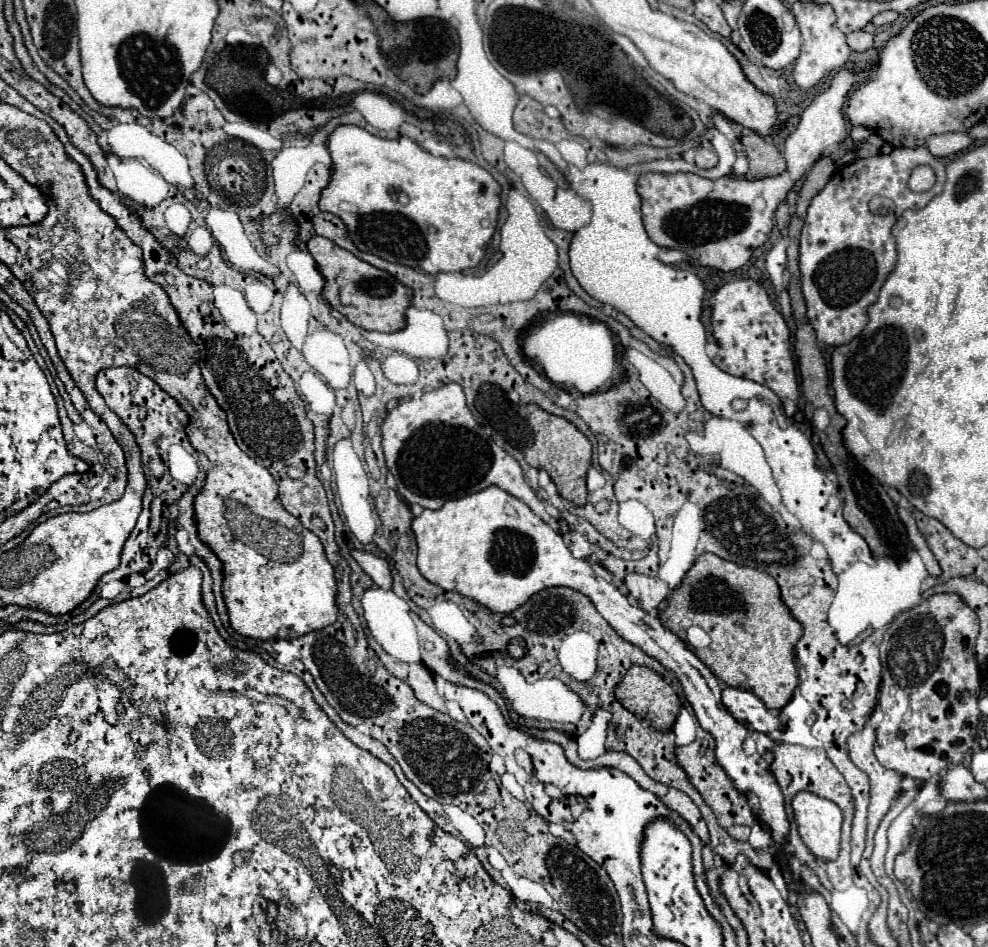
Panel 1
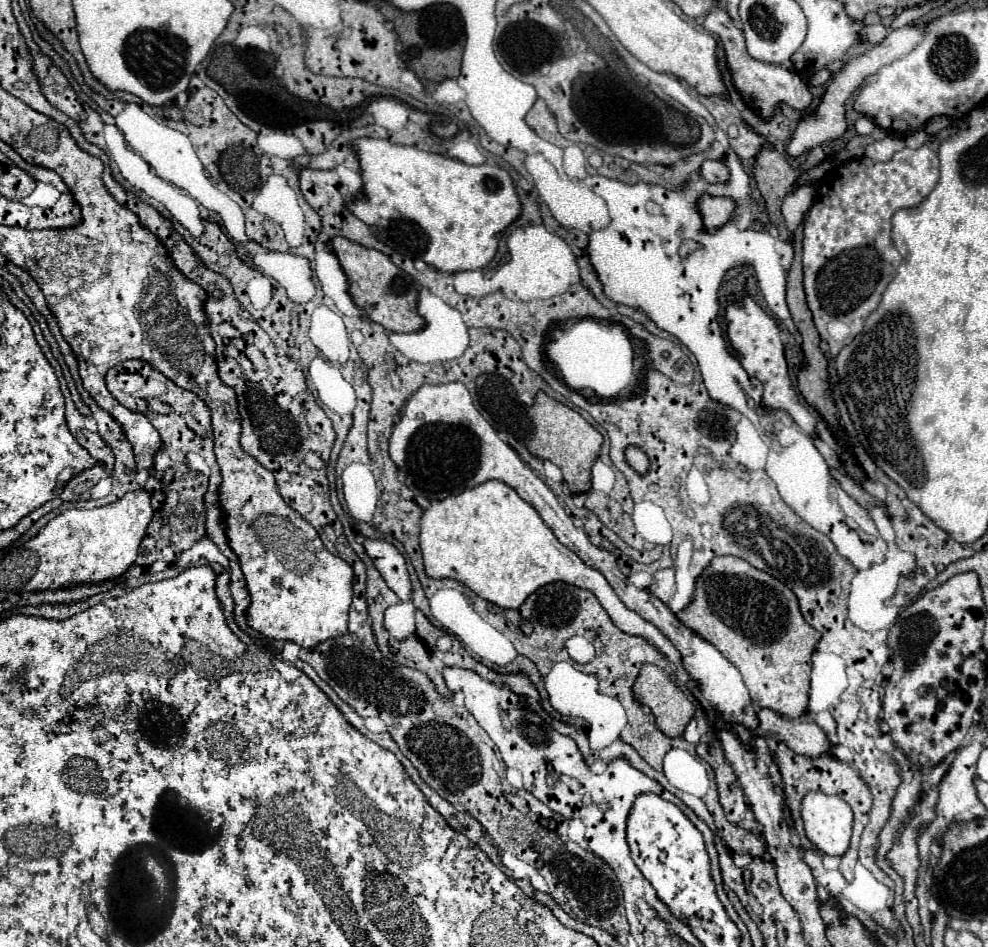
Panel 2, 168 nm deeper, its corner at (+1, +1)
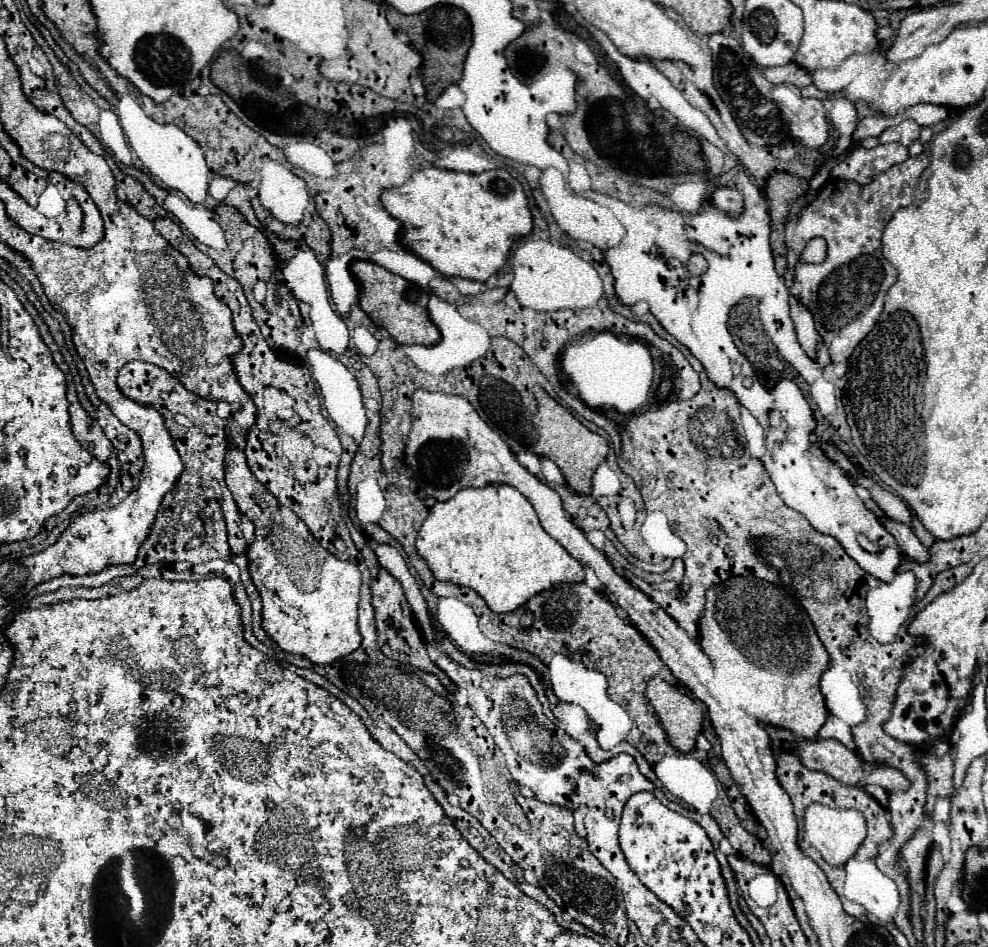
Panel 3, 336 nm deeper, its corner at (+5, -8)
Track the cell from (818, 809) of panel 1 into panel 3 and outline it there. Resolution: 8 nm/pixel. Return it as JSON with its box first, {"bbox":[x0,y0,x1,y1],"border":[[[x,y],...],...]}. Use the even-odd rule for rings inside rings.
{"bbox":[803,804,865,866],"border":[[[811,804],[805,810],[803,826],[805,826],[803,838],[815,850],[819,850],[821,858],[831,866],[845,864],[855,854],[861,840],[865,838],[865,820],[863,820],[863,814],[859,814],[857,810],[845,810],[845,808],[841,810],[841,808],[831,808],[825,804]]]}

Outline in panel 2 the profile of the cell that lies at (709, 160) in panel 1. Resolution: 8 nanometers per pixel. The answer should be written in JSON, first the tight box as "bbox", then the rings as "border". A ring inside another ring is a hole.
{"bbox":[701,161,729,183],"border":[[[705,161],[701,167],[701,177],[707,183],[727,183],[729,169],[725,167],[723,161]]]}

